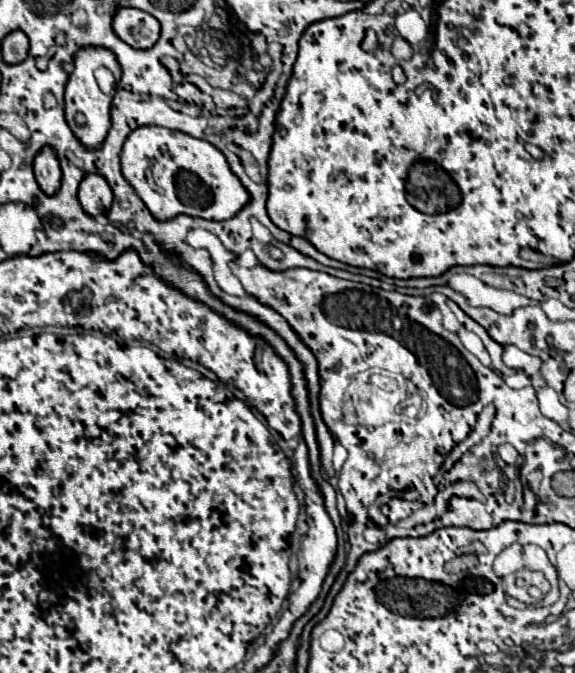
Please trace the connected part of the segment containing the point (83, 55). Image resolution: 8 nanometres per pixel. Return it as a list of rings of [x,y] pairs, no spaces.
[[[90,45],[82,47],[82,49],[78,49],[78,53],[74,57],[74,71],[70,73],[68,83],[66,83],[66,121],[68,121],[70,129],[74,131],[74,135],[86,147],[98,147],[104,141],[104,137],[108,135],[108,129],[110,129],[112,95],[104,95],[94,81],[94,69],[98,69],[102,65],[110,67],[114,71],[114,75],[122,75],[120,63],[110,49],[90,47]]]

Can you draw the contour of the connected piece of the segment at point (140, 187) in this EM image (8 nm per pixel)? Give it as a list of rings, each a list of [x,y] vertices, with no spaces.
[[[146,125],[130,133],[122,149],[122,173],[160,221],[180,213],[216,221],[232,219],[250,201],[248,189],[230,171],[222,151],[204,139],[166,127]]]

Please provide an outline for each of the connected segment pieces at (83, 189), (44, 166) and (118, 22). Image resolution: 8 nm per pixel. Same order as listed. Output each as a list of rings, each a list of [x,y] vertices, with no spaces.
[[[86,173],[78,189],[78,199],[88,215],[102,217],[112,205],[112,189],[102,175]]]
[[[44,145],[38,151],[32,167],[34,167],[34,175],[36,175],[36,181],[40,183],[42,191],[48,195],[56,193],[60,187],[62,173],[60,173],[60,161],[50,145]]]
[[[120,9],[114,15],[116,35],[134,49],[152,47],[160,39],[160,23],[140,9]]]

